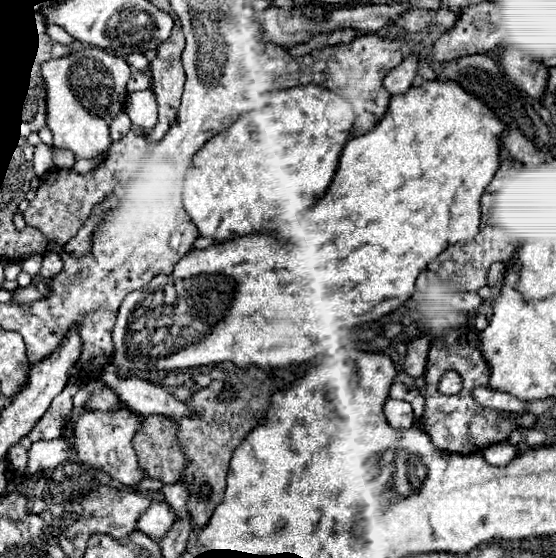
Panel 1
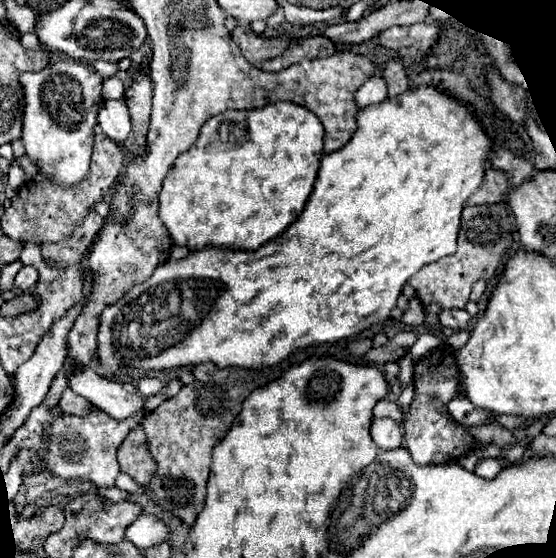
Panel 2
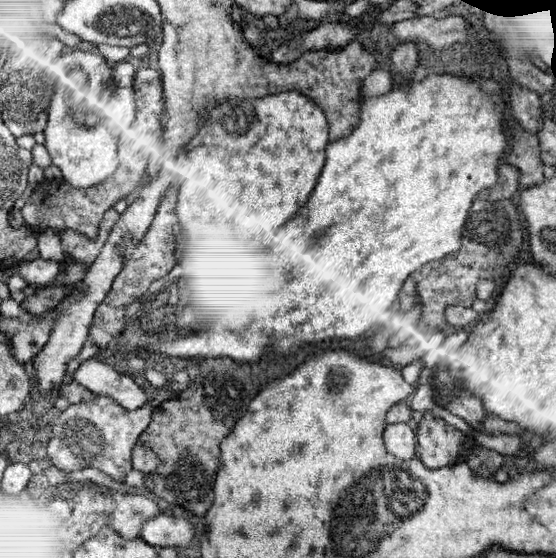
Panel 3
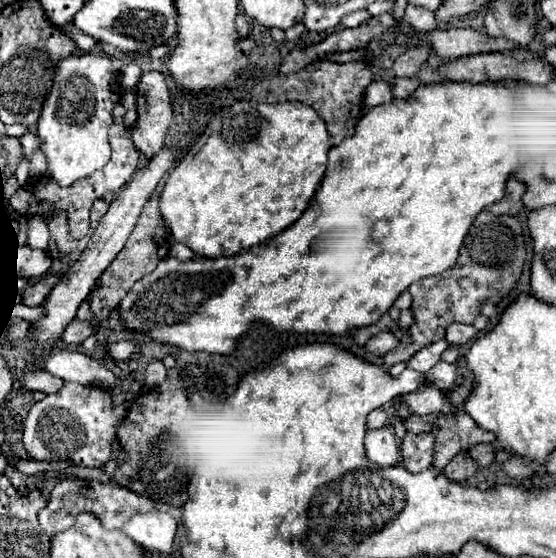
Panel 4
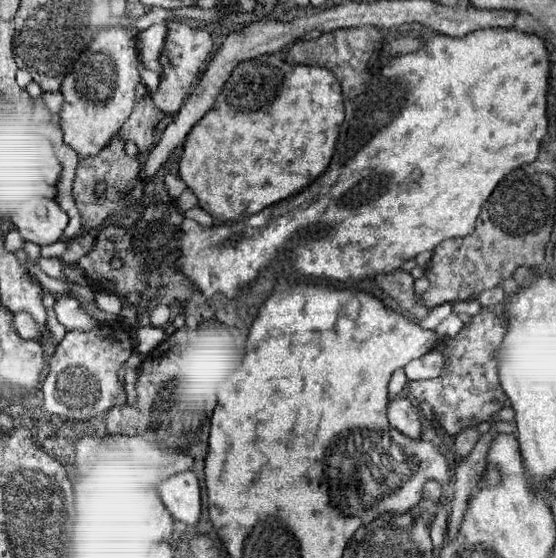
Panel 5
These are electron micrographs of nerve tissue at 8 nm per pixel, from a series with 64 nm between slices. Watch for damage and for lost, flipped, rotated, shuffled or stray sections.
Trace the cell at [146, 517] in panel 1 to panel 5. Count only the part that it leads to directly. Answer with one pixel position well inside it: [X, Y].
[181, 495]

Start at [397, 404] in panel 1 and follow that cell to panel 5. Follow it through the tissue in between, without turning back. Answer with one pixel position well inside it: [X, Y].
[402, 413]

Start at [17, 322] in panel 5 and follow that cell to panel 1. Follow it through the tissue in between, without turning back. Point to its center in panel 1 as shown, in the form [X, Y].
[105, 401]

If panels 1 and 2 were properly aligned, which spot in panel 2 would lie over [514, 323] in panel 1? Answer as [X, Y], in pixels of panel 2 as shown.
[494, 334]

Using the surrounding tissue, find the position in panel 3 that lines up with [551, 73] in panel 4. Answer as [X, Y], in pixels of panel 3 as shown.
[546, 57]

